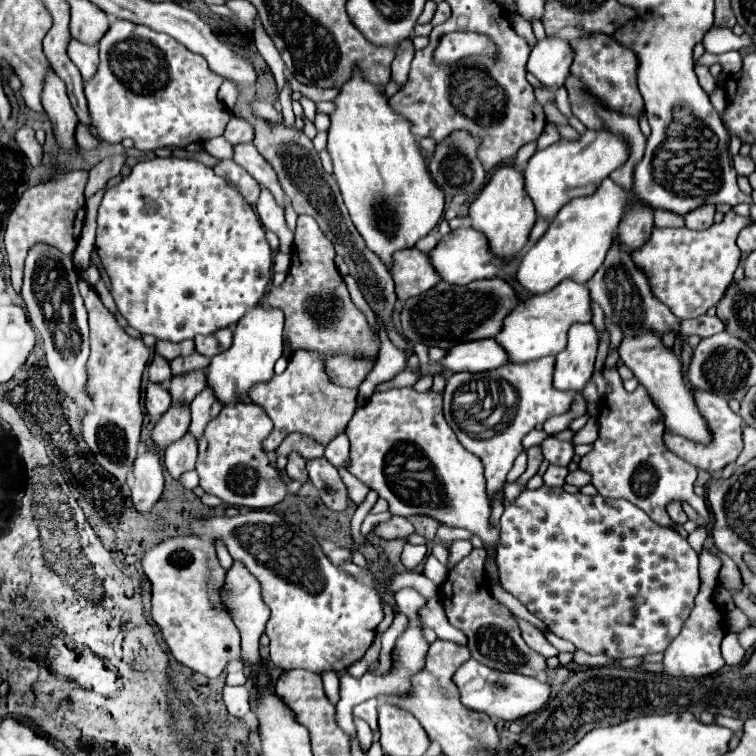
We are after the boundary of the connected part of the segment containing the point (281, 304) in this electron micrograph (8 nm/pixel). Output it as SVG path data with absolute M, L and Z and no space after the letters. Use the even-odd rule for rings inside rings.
M298 216L298 226L292 244L292 266L280 288L272 288L268 304L284 310L286 326L284 338L292 350L310 348L324 354L340 352L326 360L326 374L332 384L358 388L366 374L372 370L372 358L378 356L380 340L374 336L364 314L352 304L346 284L334 264L334 248L324 232L318 228L312 216ZM354 352L362 352L362 360L350 358Z

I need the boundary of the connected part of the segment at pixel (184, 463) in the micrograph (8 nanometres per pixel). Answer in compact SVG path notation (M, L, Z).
M190 432L186 436L182 436L182 440L176 440L174 444L170 444L170 448L166 448L164 452L164 464L168 468L168 472L172 474L172 478L178 480L178 476L186 470L194 470L196 464L196 440L194 436L190 436Z

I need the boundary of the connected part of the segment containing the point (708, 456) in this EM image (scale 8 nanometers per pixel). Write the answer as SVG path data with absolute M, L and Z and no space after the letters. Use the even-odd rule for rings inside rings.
M694 390L694 396L696 396L696 404L698 404L702 416L708 422L708 428L712 430L712 442L708 446L702 446L702 444L690 442L690 440L686 440L682 436L674 436L674 434L668 434L668 432L664 434L664 442L674 454L682 456L684 460L694 464L696 468L706 470L708 474L714 476L726 464L734 462L738 458L740 450L742 450L742 418L728 408L728 402L722 396L716 396L712 392L702 392L702 390Z

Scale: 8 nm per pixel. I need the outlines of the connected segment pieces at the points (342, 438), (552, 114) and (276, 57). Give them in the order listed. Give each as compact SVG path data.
M340 432L334 440L330 440L330 444L326 446L324 456L326 456L334 466L346 468L346 464L348 464L348 436L346 436L346 432Z
M548 104L548 106L544 106L544 112L546 112L548 122L552 122L552 124L560 124L560 126L566 126L566 124L568 124L568 120L558 112L556 104Z
M256 20L256 30L254 30L254 42L256 42L256 48L258 52L262 54L262 58L266 60L268 68L272 70L272 76L276 80L276 86L278 86L278 92L282 92L284 84L286 84L286 78L284 78L284 62L274 42L270 40L270 36L264 32L260 20Z

